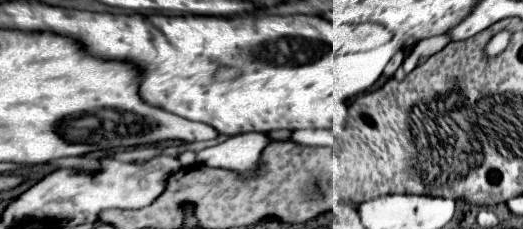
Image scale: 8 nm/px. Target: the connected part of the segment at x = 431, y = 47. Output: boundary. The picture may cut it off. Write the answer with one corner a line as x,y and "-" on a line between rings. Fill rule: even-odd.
441,34
441,36
433,36
433,38
427,38
427,40
417,42
417,46
413,48
413,52
411,52
411,54
405,58
405,62
403,62
405,72
411,72
411,68
415,68
415,62
417,62
419,58
429,58
429,56
441,52
449,42
451,42
449,34

